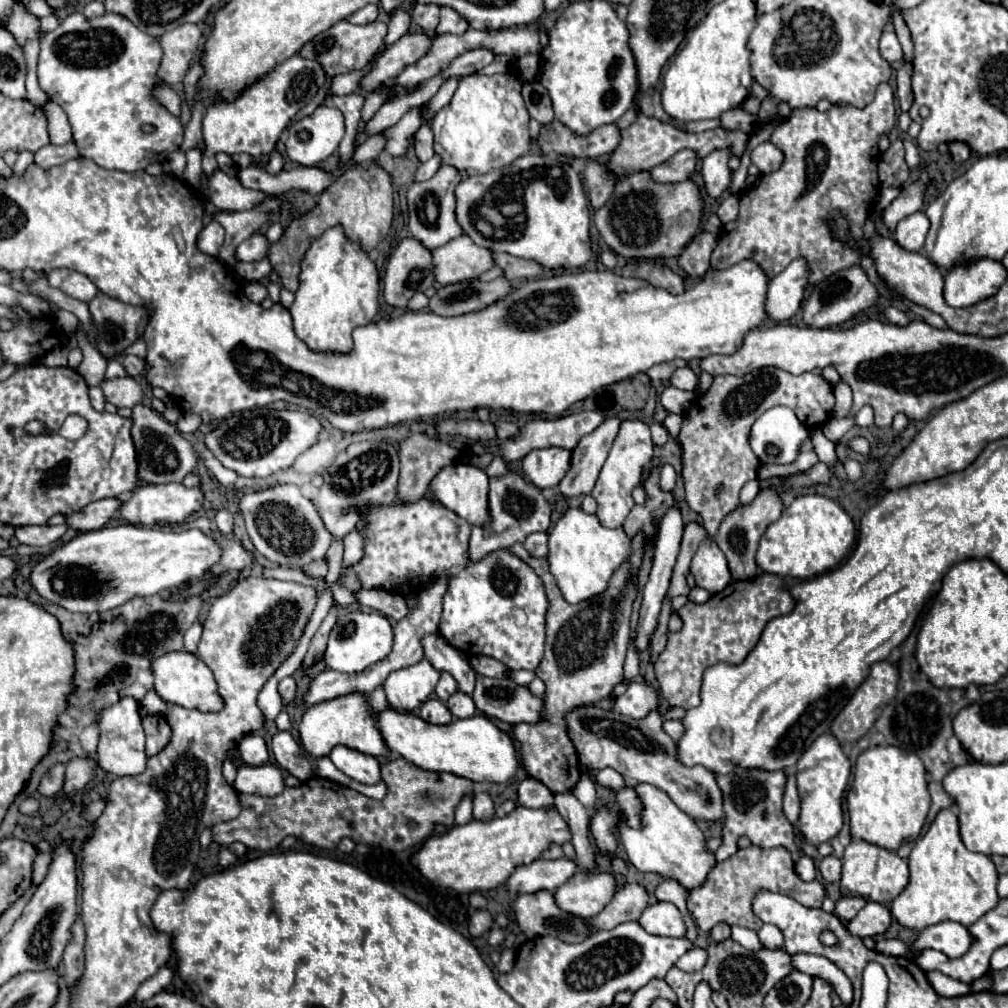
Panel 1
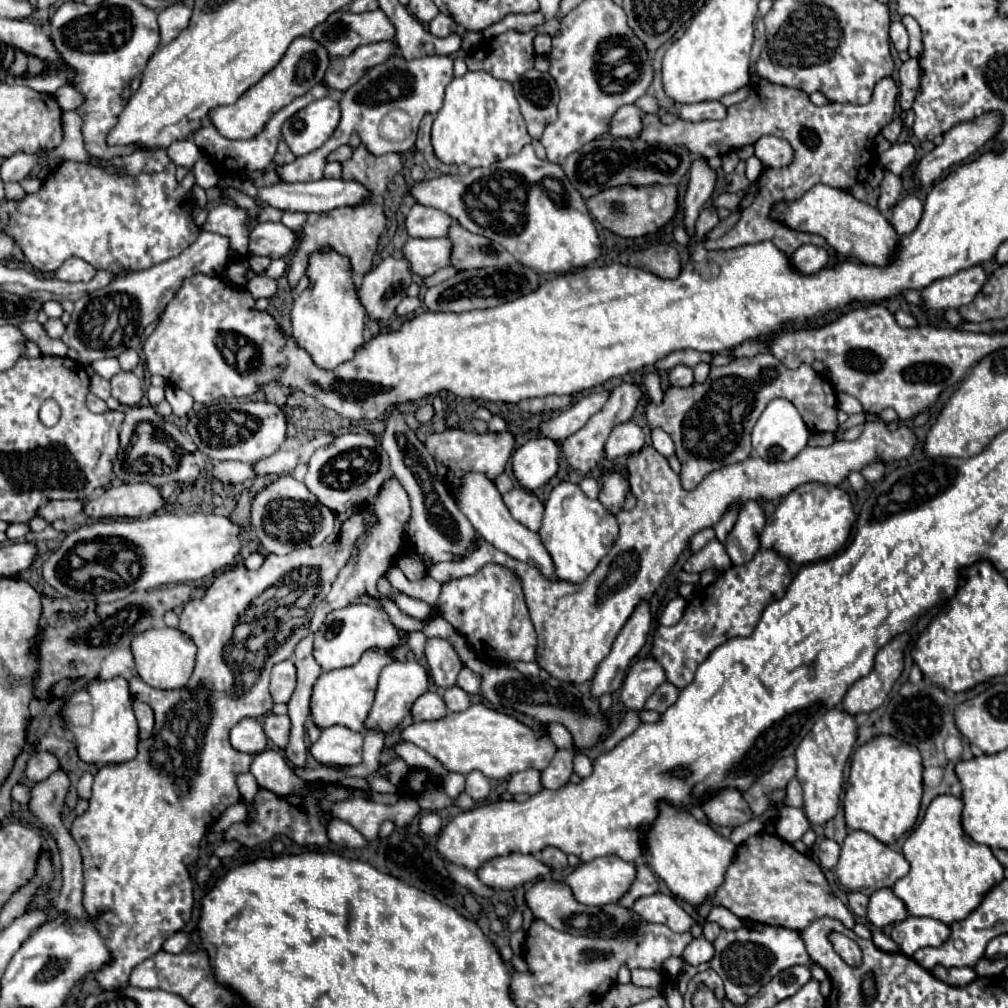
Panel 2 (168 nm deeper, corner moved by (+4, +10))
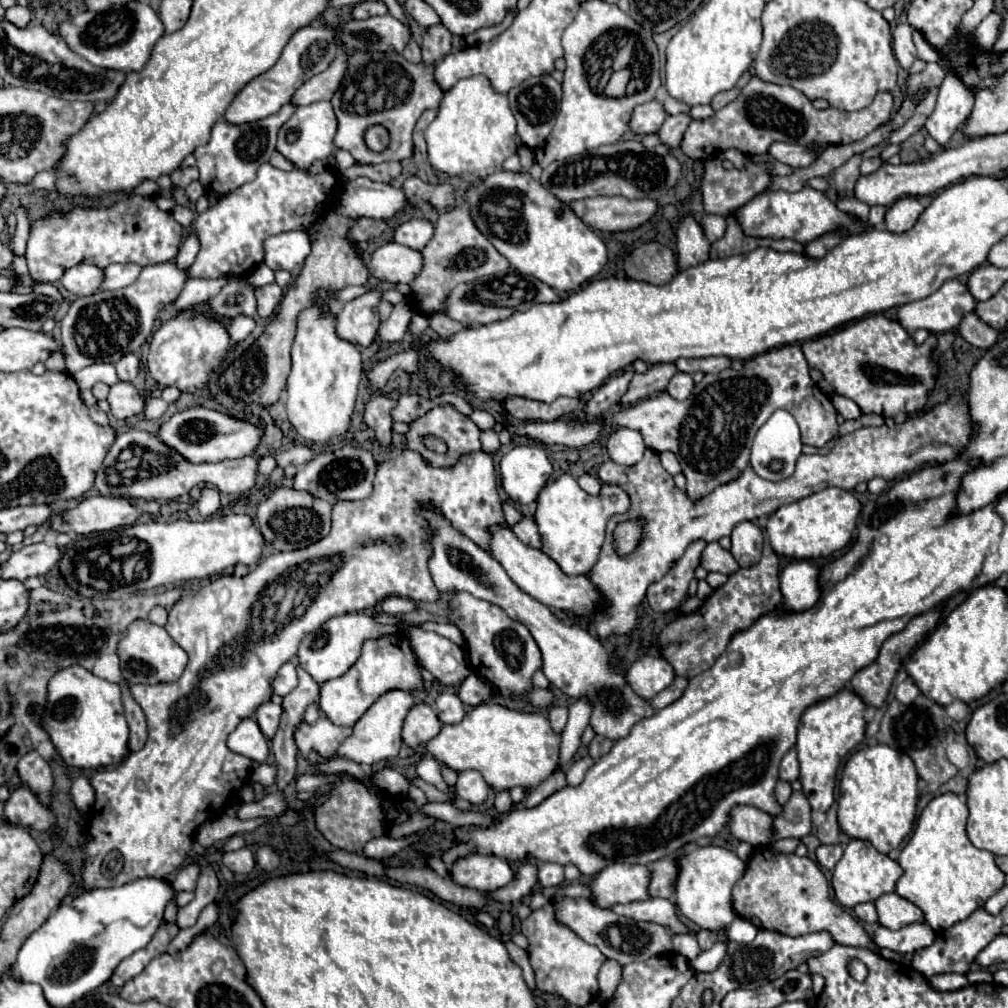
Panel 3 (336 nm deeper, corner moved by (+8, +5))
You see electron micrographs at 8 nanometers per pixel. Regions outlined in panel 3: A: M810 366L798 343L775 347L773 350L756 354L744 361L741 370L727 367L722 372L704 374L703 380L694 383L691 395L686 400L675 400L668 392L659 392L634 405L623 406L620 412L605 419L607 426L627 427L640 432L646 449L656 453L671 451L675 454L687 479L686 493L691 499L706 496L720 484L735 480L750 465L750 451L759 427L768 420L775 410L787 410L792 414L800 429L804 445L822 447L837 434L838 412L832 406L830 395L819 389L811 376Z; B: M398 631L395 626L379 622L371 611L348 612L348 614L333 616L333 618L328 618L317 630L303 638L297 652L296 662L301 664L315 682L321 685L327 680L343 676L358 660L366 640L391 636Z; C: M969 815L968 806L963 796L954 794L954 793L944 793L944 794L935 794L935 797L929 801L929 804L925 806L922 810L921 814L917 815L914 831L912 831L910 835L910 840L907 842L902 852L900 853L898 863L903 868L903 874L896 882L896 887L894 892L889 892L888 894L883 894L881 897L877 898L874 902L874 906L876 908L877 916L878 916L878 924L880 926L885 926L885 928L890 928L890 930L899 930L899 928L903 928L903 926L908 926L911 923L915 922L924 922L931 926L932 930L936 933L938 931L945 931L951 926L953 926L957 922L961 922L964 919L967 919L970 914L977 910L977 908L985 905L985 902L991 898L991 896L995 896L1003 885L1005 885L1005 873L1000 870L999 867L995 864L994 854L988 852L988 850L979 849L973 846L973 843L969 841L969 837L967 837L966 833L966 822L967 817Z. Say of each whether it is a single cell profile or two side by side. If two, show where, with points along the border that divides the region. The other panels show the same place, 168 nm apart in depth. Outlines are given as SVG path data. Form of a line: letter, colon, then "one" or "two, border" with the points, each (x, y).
A: one
B: one
C: two, border (894, 892), (914, 903), (920, 909), (924, 920)

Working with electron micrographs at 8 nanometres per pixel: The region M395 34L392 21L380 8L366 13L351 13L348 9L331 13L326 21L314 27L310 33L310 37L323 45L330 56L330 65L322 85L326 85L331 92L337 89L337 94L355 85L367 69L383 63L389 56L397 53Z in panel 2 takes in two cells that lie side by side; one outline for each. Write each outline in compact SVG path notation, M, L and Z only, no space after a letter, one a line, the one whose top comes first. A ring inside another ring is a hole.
M380 8L366 13L351 13L348 9L344 9L331 13L326 21L314 27L310 37L313 37L320 45L323 45L329 52L330 58L332 58L349 56L361 45L379 43L380 41L394 42L395 34L396 29L392 21Z
M380 41L361 45L349 56L332 57L330 65L325 72L322 85L326 85L331 92L337 94L355 85L367 69L387 60L389 56L397 53L397 46L392 41Z

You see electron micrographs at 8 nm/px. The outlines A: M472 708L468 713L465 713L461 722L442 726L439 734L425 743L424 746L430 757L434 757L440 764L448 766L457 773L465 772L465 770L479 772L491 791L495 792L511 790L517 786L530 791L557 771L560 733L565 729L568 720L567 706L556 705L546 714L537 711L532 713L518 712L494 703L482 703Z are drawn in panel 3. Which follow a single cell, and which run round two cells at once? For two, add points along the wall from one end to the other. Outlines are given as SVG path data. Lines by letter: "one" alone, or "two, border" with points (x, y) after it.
A: two, border (546, 713), (550, 727), (559, 734)

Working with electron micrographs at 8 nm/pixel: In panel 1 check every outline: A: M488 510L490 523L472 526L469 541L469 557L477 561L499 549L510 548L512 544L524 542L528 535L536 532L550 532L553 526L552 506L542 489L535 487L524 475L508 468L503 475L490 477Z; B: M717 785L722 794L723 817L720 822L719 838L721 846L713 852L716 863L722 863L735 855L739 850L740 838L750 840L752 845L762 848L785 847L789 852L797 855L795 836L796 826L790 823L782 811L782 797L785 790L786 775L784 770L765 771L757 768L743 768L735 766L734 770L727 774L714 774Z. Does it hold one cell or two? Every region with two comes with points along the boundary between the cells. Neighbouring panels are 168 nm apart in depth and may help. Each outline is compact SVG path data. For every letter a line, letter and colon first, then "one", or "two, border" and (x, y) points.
A: one
B: one

